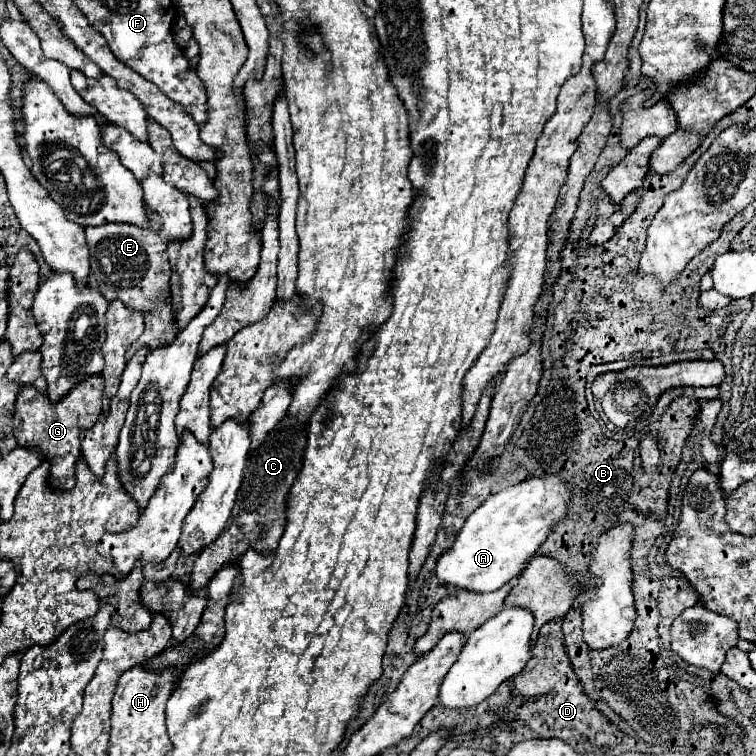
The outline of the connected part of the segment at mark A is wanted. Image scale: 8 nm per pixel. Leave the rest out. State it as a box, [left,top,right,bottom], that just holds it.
[437,475,571,591]

